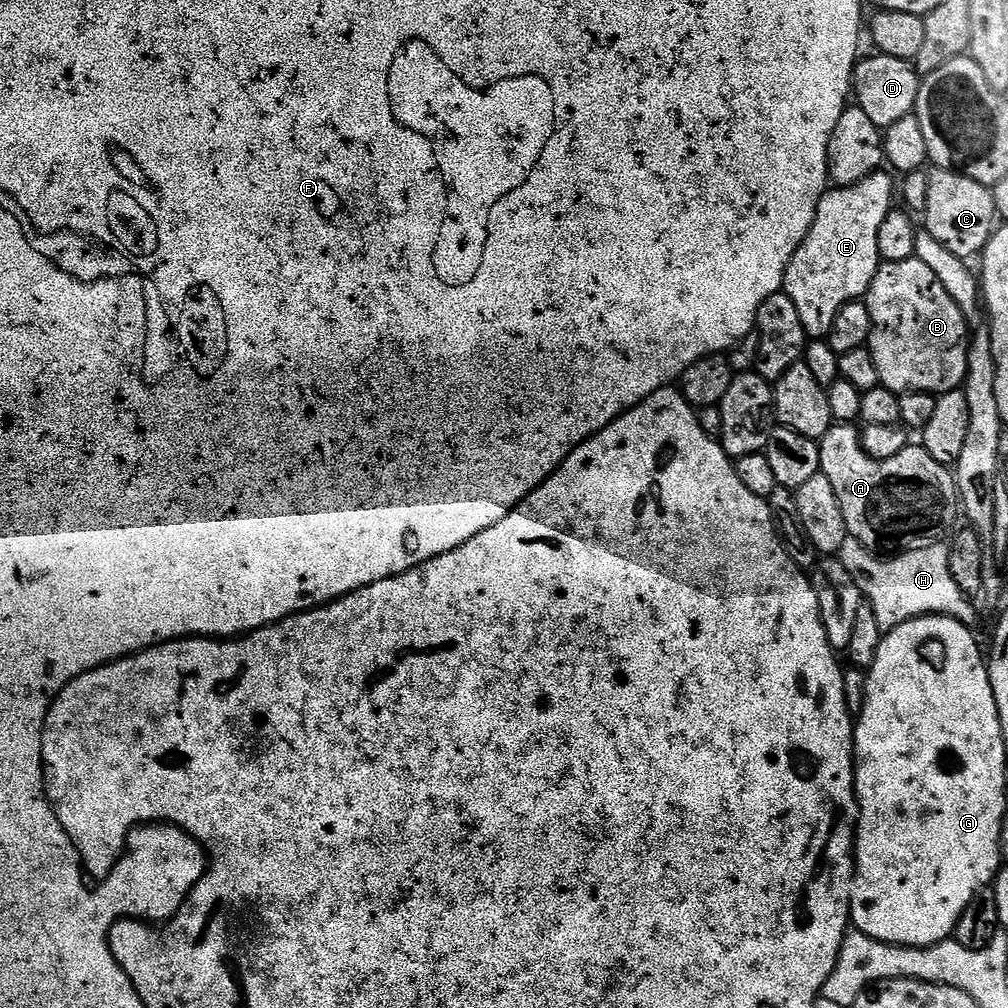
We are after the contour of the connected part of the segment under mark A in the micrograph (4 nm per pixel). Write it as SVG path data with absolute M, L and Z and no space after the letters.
M837 423L833 426L818 443L821 456L820 472L830 480L830 485L834 488L834 494L837 496L838 506L840 506L842 510L842 517L845 518L847 535L862 546L866 546L869 552L883 554L885 557L891 558L899 556L901 552L922 550L923 548L929 548L930 546L941 543L941 541L943 541L945 537L957 527L956 516L958 520L958 513L961 511L961 507L960 498L956 491L956 477L947 467L945 467L945 465L934 462L934 458L930 458L930 454L924 447L916 446L915 448L915 446L909 446L902 450L902 454L895 454L894 458L886 458L885 461L878 461L874 458L870 458L870 454L866 454L866 450L863 449L862 442L860 441L860 432L857 431L855 427L841 423Z

